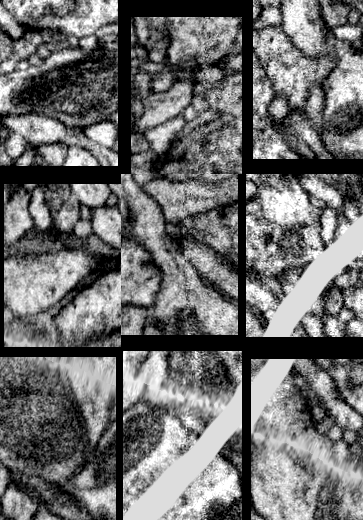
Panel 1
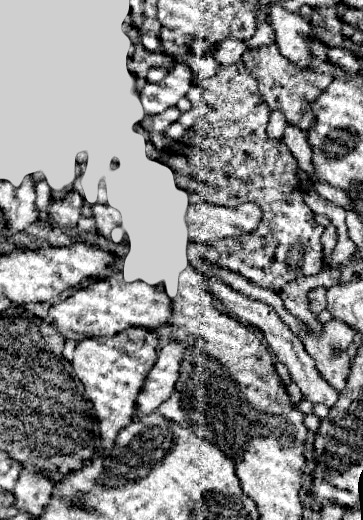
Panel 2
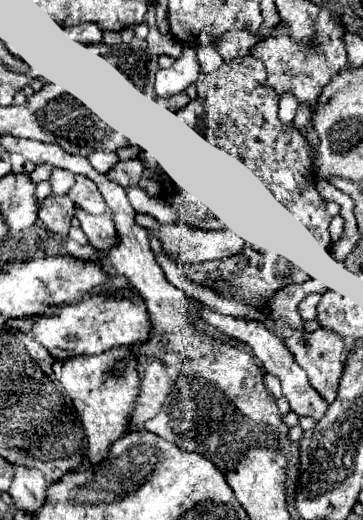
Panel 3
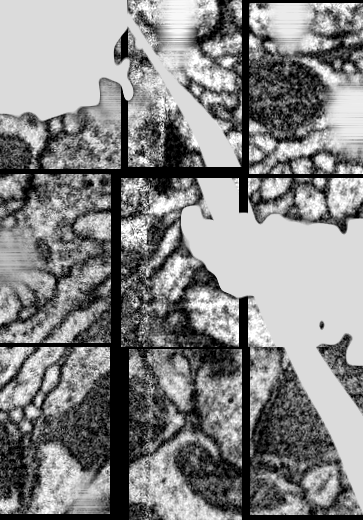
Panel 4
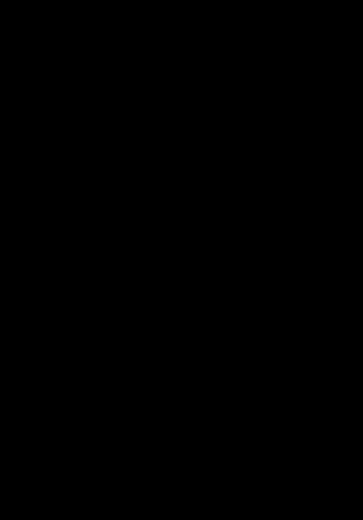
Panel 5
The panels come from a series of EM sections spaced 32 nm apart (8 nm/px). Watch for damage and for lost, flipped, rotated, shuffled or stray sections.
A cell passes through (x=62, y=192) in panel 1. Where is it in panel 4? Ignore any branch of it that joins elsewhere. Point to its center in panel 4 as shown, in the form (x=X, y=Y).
(x=303, y=169)

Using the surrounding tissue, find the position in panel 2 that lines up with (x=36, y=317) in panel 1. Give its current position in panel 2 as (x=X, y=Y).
(x=32, y=308)

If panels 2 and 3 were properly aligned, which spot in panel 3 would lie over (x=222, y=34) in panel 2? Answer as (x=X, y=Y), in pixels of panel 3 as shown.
(x=226, y=30)

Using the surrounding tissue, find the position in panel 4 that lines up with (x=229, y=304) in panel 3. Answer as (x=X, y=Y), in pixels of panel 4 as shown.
(x=93, y=288)

